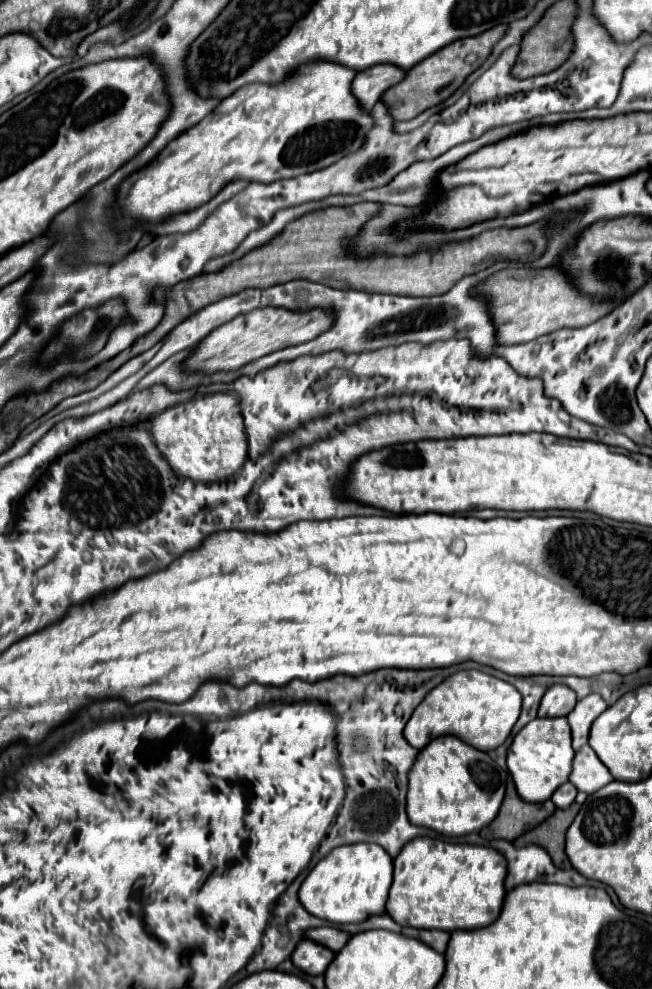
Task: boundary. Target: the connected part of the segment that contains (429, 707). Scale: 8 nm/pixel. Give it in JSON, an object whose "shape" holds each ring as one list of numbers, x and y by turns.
{"shape":[[476,669,458,671,424,697,424,701,416,707,416,713,412,713,404,729,404,737,412,747,422,749,440,735,456,735,476,749,490,751,508,739,520,717,520,707,522,695,510,683]]}

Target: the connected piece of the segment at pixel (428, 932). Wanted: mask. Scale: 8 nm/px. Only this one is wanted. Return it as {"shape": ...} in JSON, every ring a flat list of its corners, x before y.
{"shape":[[404,927,402,933,408,935,408,937,418,939,418,941,424,941,432,949,436,949,438,953,446,953,446,945,450,941,450,933,448,931,432,931,432,929,412,929,412,927]]}

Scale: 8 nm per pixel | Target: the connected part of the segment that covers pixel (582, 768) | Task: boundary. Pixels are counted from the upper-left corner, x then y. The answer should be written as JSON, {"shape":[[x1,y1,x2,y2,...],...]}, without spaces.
{"shape":[[584,745,584,749,580,749,574,757,570,783,578,791,592,795,592,793,596,793,596,789,608,785,610,781,612,781,612,777,610,777,608,767,598,761,598,755,594,753,594,749,590,745]]}

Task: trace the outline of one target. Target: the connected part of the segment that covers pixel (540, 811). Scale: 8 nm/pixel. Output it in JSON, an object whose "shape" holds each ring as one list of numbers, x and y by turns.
{"shape":[[514,783,508,785,504,805,500,807,498,817,488,825,488,833,492,833,492,839,508,839,514,841,520,837,524,831,540,825,546,817,554,813,554,803,538,803,530,805,522,801,514,789]]}

